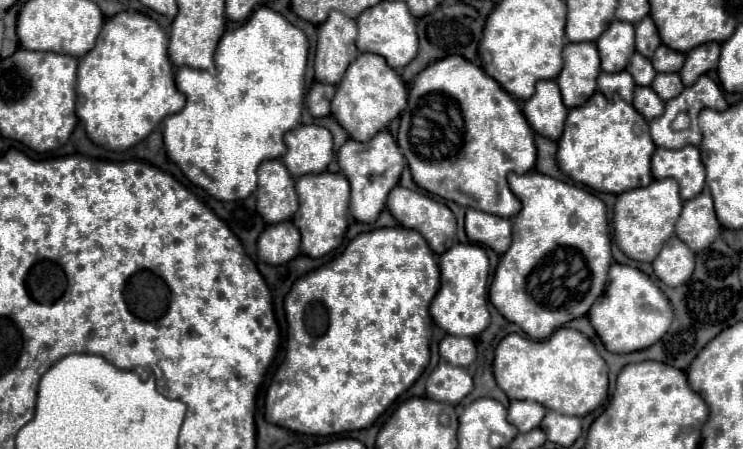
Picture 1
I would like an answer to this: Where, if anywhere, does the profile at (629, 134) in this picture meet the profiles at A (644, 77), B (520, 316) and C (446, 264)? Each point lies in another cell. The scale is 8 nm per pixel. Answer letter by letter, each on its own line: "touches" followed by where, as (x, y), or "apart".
A: apart
B: touches (582, 185)
C: apart

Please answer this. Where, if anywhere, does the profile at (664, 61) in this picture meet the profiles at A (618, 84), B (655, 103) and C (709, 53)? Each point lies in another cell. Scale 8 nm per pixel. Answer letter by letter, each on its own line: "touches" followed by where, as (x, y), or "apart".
A: apart
B: apart
C: touches (683, 63)

